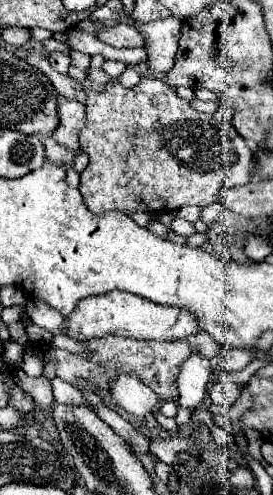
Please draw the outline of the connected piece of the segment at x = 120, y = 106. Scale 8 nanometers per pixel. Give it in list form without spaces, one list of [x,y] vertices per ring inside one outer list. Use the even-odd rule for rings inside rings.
[[[25,51],[23,59],[37,67],[43,75],[49,77],[53,87],[67,99],[75,99],[77,89],[83,89],[87,99],[87,125],[79,133],[81,149],[89,155],[89,165],[81,173],[81,185],[79,191],[85,199],[85,205],[101,215],[105,211],[117,209],[125,213],[163,213],[163,211],[177,211],[185,205],[211,205],[219,199],[221,189],[225,187],[237,187],[243,183],[249,183],[255,177],[257,159],[255,151],[251,151],[245,143],[245,139],[237,133],[233,127],[233,121],[221,121],[219,117],[211,113],[195,111],[187,99],[181,99],[163,79],[147,77],[141,79],[135,87],[127,89],[119,83],[119,79],[111,79],[105,83],[103,91],[95,91],[89,77],[83,79],[71,79],[67,73],[57,73],[49,57],[35,51]]]

